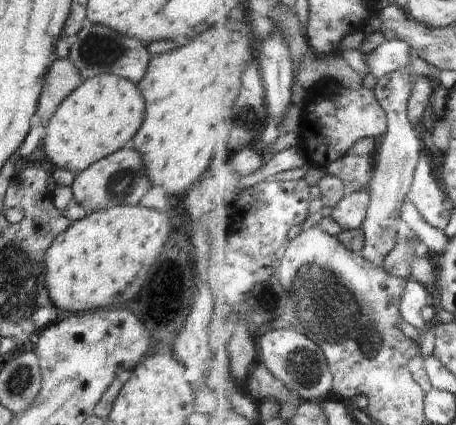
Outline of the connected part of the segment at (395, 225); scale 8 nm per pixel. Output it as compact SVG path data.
M407 66L403 70L381 77L375 87L380 103L388 112L388 131L376 152L378 165L370 192L372 201L363 226L366 232L366 247L362 255L377 266L383 266L385 259L397 246L399 224L403 220L403 206L408 201L420 163L423 142L415 134L410 116L410 100L415 87L414 74L411 66Z

